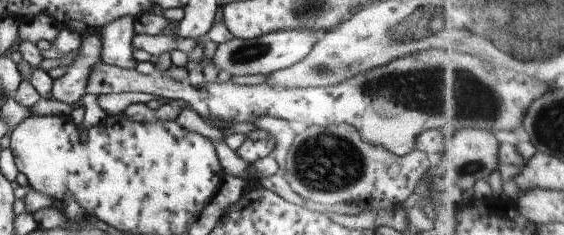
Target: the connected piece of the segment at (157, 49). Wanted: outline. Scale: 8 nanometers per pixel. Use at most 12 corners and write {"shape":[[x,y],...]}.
{"shape":[[168,32],[134,33],[131,46],[151,57],[180,50],[186,54],[198,44],[197,37]]}

